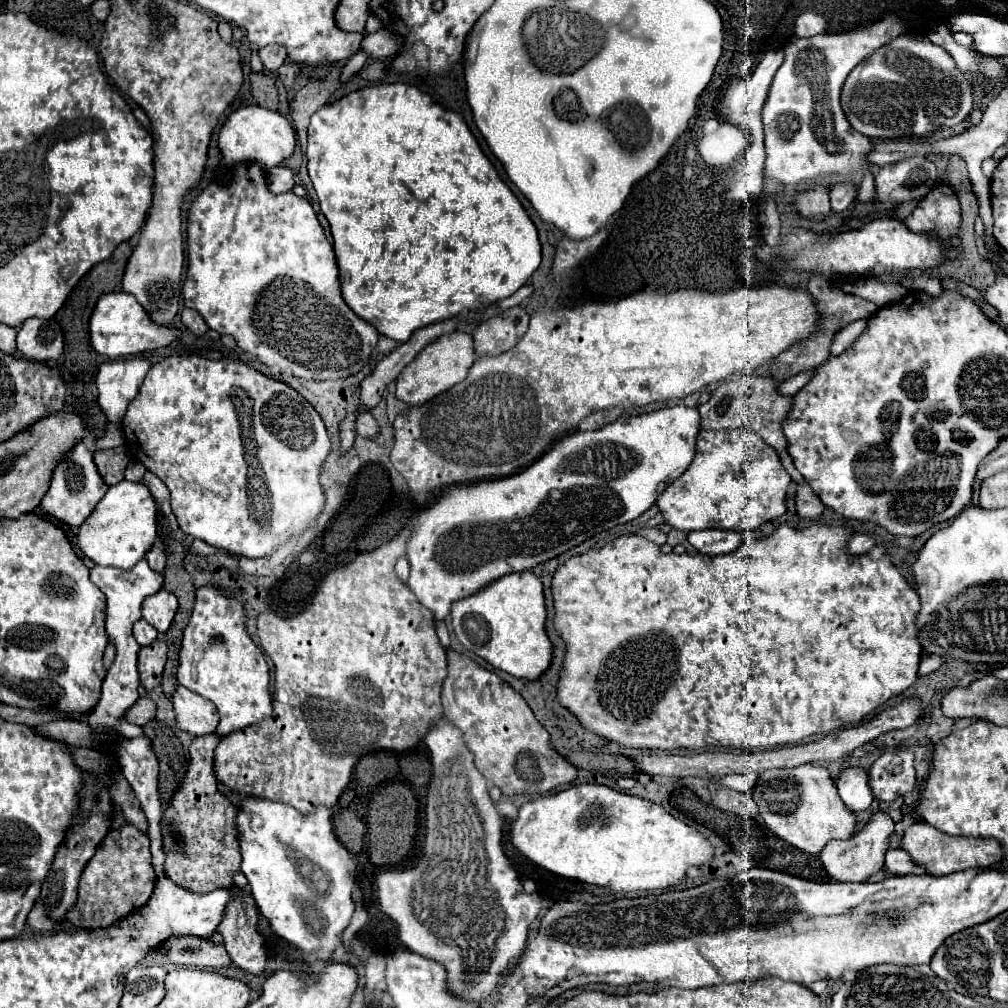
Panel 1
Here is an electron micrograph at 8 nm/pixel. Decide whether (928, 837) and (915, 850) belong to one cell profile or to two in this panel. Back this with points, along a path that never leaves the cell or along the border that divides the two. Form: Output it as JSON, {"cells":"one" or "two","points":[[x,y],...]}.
{"cells":"one","points":[[928,846]]}

